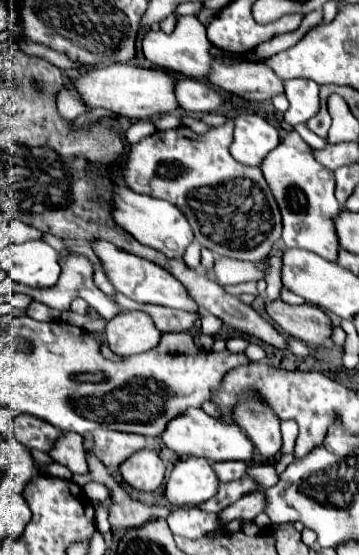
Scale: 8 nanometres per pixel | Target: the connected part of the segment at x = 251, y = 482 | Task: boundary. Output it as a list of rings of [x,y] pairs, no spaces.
[[[246,474],[242,480],[220,484],[218,494],[214,498],[206,500],[204,504],[200,504],[200,508],[206,510],[206,512],[222,512],[226,506],[234,504],[234,500],[240,500],[242,496],[246,496],[250,492],[256,492],[256,490],[258,490],[256,480]]]

